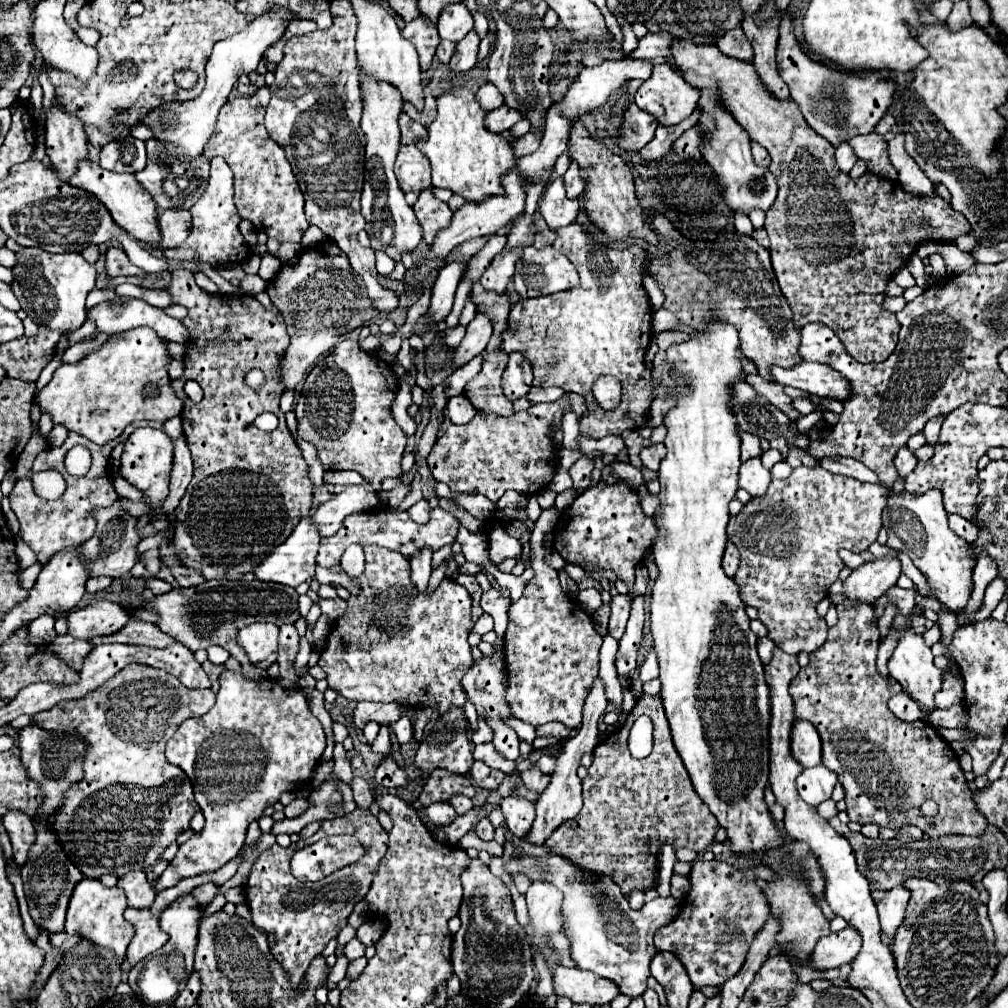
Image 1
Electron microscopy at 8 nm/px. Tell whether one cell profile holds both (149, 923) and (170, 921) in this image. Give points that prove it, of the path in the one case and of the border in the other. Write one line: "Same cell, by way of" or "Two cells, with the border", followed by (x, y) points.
Two cells, with the border (133, 967), (153, 952), (160, 950), (168, 942), (168, 934), (160, 927), (160, 916)

